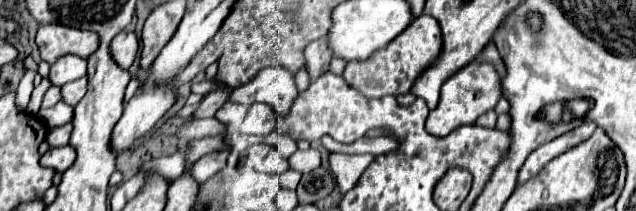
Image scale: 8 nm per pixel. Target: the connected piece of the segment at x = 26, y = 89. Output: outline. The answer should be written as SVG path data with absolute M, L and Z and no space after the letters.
M25 71L16 90L16 106L20 111L24 111L30 101L31 93L34 89L34 78L37 74L36 71Z

